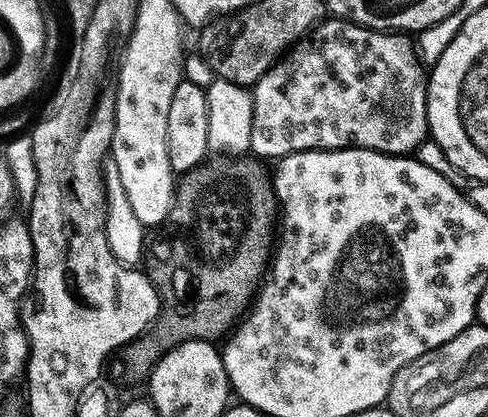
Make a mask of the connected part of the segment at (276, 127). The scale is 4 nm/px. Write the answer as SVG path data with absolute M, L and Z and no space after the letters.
M324 18L255 82L250 154L263 161L278 161L295 151L339 151L343 147L360 147L380 151L383 155L410 156L429 139L427 81L424 64L410 34L374 31L360 23L352 23L350 19Z

